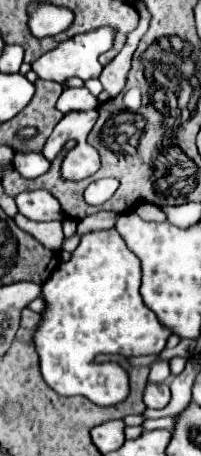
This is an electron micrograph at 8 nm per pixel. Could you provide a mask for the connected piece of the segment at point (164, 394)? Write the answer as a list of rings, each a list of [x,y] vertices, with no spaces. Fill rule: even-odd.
[[[148,384],[144,390],[144,404],[150,408],[164,408],[170,402],[168,384]]]

